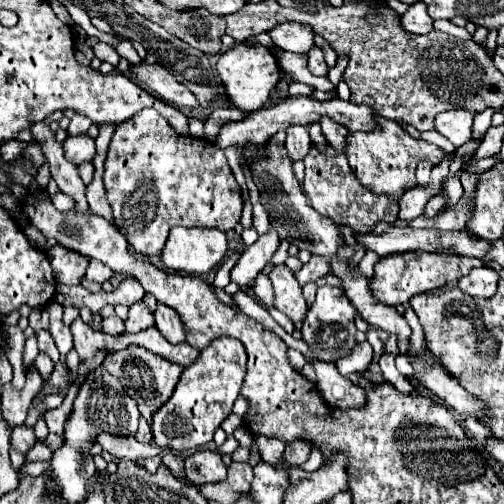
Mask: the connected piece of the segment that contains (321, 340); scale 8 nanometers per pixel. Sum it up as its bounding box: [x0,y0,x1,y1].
[301,286,357,362]

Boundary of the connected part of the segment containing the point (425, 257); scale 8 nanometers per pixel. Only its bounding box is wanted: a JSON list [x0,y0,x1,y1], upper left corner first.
[371,252,483,306]

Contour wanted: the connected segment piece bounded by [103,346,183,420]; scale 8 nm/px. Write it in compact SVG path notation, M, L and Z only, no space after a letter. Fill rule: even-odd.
M131 346L131 348L125 348L125 350L119 350L119 352L113 352L105 358L103 366L121 380L127 396L131 396L137 406L139 406L139 412L141 416L145 416L147 420L151 420L153 412L157 408L161 408L173 394L177 382L179 382L179 376L183 372L183 368L179 364L173 364L141 346Z

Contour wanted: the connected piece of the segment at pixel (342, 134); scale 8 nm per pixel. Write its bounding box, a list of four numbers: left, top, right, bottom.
[323,124,349,152]

